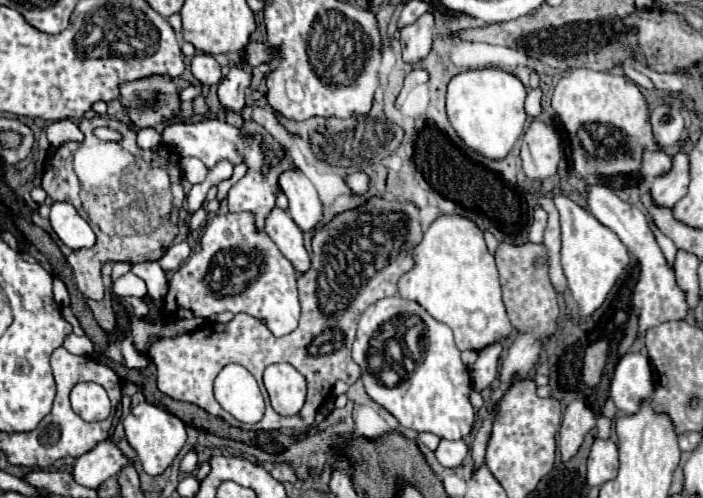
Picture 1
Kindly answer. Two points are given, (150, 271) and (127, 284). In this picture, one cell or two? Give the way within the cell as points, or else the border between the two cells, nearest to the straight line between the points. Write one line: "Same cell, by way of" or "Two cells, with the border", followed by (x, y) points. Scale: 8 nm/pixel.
Two cells, with the border (131, 272), (134, 272), (138, 277), (141, 277), (141, 280), (143, 282), (146, 282), (148, 298)

